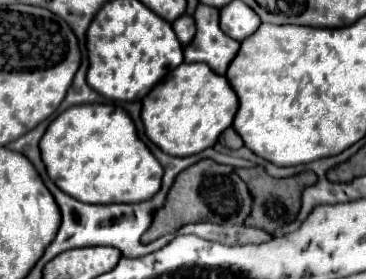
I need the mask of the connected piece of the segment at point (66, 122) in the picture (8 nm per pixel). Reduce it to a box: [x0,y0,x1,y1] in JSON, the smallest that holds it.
[40,103,162,203]

